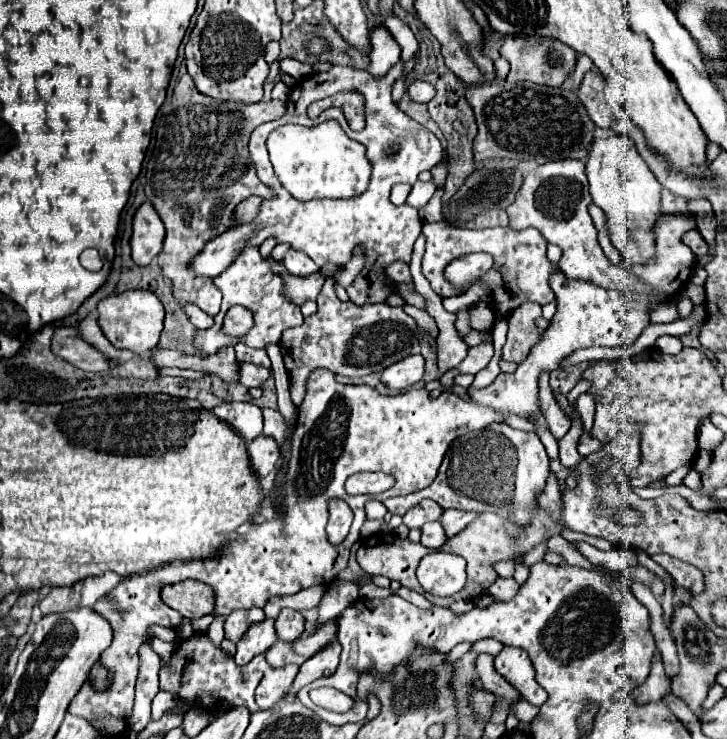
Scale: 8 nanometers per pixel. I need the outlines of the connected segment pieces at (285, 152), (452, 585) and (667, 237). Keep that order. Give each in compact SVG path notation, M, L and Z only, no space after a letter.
M326 121L318 127L282 125L270 133L268 153L278 181L298 201L310 201L318 197L346 199L360 195L368 187L372 173L364 145L352 141L336 121Z
M444 551L428 553L417 568L416 575L426 593L448 597L458 593L466 583L466 563L458 555Z
M662 215L662 217L658 219L656 227L654 227L654 233L656 233L656 257L650 259L650 263L644 265L644 267L632 267L632 273L634 273L638 279L642 279L644 283L648 283L648 285L660 289L660 291L666 293L666 295L674 295L676 291L680 291L682 285L688 283L690 273L692 273L692 269L694 269L694 265L696 265L696 261L694 261L696 257L694 257L692 249L686 247L686 245L680 241L680 237L682 237L688 229L692 229L694 225L696 225L696 223L694 223L692 215Z

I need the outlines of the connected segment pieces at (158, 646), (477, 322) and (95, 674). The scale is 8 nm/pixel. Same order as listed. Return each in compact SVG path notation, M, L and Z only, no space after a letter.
M157 637L152 638L151 648L158 654L158 656L168 663L170 661L171 655L175 649L174 642L164 642Z
M480 301L472 307L468 307L466 311L470 315L470 327L476 329L476 331L480 331L480 329L484 329L492 323L492 311L490 311L488 301Z
M96 663L94 665L94 669L92 669L92 673L90 673L90 677L92 677L92 681L94 681L94 685L98 687L98 689L104 689L106 685L108 685L108 681L106 681L106 669L100 665L100 663Z

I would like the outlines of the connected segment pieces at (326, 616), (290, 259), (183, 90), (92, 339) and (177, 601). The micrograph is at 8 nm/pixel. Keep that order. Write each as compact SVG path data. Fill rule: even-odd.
M334 579L332 585L328 587L326 595L322 597L322 603L318 607L318 621L316 627L324 625L330 619L336 619L342 615L344 607L348 603L356 603L356 599L360 599L358 595L358 585L352 581L344 581L344 579Z
M288 249L282 263L286 265L286 269L292 273L292 275L298 275L298 277L306 277L306 275L312 275L318 271L316 263L312 263L312 259L308 255L304 255L302 251L296 251L296 249Z
M188 73L176 83L172 111L164 123L156 125L156 137L146 165L148 183L144 191L166 225L158 267L162 269L162 275L172 281L172 295L180 307L192 303L212 317L220 311L220 289L210 277L196 275L190 269L190 263L194 255L204 249L208 239L236 227L232 223L232 213L238 203L248 199L248 195L264 199L272 195L258 179L254 163L248 157L248 139L258 125L274 121L285 112L286 103L276 99L260 103L224 103L208 99L196 91Z
M86 317L86 319L80 321L76 327L80 329L82 337L84 337L88 343L92 343L92 345L94 345L96 349L100 349L104 355L108 355L108 359L116 361L116 357L118 357L120 351L118 351L116 347L112 347L112 343L104 337L104 333L102 333L102 329L98 327L98 323L96 323L94 317Z
M186 579L162 589L162 601L182 613L186 619L200 619L214 613L214 591L202 581Z

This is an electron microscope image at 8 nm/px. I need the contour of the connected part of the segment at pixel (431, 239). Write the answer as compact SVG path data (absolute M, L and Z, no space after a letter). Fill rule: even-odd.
M438 221L438 223L424 223L422 235L426 237L426 253L422 259L422 271L424 271L424 277L430 281L432 289L442 299L462 295L474 283L482 281L488 287L488 297L490 297L490 305L492 305L496 321L510 315L516 307L520 307L526 301L540 303L540 305L554 301L554 291L552 291L548 279L550 279L552 271L558 271L558 265L548 261L546 241L540 235L540 231L536 231L536 229L514 231L510 227L492 227L492 229L476 231L476 229L456 229L456 227L450 227L450 225ZM468 253L488 253L488 255L492 255L494 265L482 277L478 277L472 283L466 283L464 287L458 289L446 281L444 269L448 267L448 263L452 263L458 257L464 257Z

